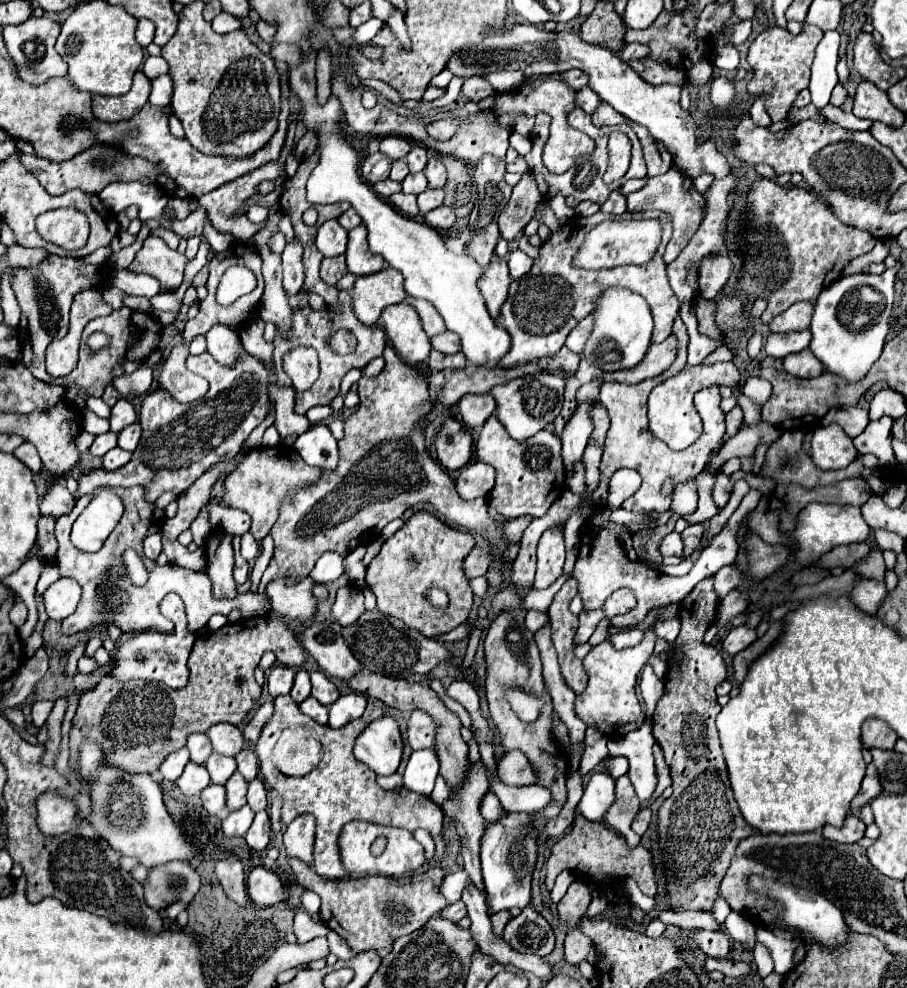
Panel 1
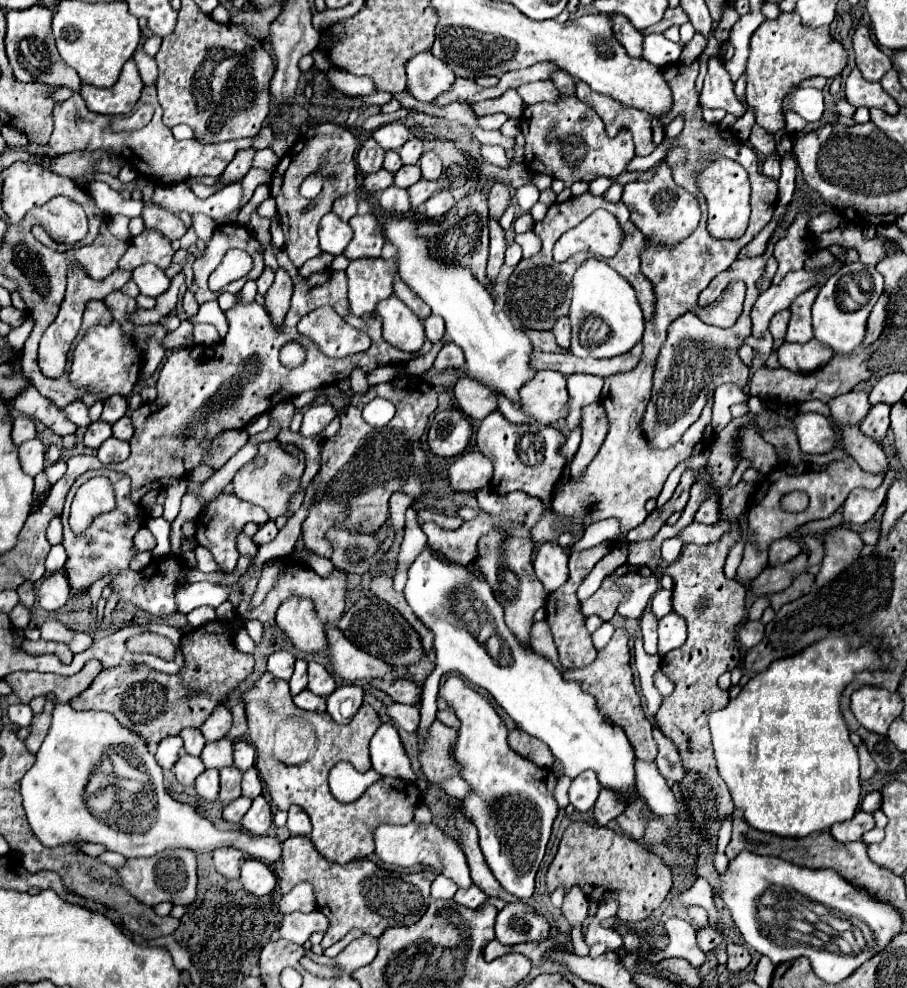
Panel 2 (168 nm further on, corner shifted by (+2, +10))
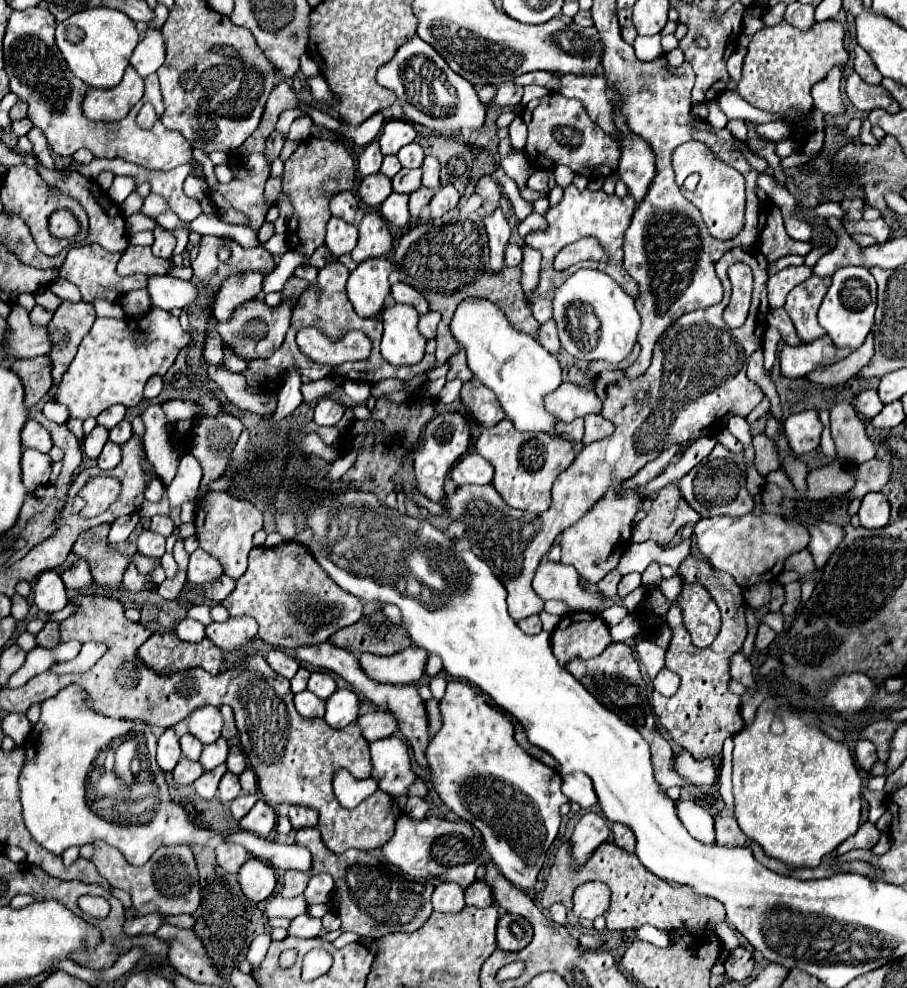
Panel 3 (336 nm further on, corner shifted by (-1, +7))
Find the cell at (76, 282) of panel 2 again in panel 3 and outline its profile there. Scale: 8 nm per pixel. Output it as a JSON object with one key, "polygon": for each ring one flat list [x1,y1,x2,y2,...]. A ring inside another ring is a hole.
{"polygon":[[97,243,83,245,83,247,77,247,77,249,69,249,67,259,63,261,63,265,59,269,59,277,71,281,73,285,77,285,83,293,83,301,107,299,109,302,115,302,127,291,147,287,147,277,145,275,131,275,131,277,119,277,117,275,115,267,117,267,117,261,121,259,121,255,123,253,109,253]]}

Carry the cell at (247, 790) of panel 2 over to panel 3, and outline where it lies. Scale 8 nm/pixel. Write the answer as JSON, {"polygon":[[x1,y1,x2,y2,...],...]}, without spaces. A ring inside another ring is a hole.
{"polygon":[[247,767,241,775,239,775,239,781,241,781,241,789,243,793,257,793,257,779,255,779,255,773]]}

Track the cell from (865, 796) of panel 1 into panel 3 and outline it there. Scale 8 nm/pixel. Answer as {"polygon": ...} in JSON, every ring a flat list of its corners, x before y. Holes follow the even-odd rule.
{"polygon":[[861,739,855,747,855,761,859,763,859,767,863,767,865,771,869,771,873,767,873,763,877,761,877,753,875,753,875,745,867,739]]}

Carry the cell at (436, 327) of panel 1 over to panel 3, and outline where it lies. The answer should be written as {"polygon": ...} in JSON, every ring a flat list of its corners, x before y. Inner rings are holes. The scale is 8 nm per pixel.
{"polygon":[[393,283,391,285,391,295,393,295,395,303,409,303,409,305,413,305,419,315,429,311,427,301,423,299,423,295,417,289,413,289,413,287,405,285,405,283]]}

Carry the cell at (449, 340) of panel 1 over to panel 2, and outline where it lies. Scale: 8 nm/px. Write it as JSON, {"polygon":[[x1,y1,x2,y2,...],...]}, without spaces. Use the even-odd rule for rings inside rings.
{"polygon":[[434,314,424,320,424,328,426,328,426,336,430,342,440,342,444,332,446,332,444,320,440,316,434,316]]}

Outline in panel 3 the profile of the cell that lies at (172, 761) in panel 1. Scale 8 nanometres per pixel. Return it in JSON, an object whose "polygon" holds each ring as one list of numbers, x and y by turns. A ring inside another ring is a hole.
{"polygon":[[169,727,163,731,163,735,159,737,159,745,157,745,157,763,163,771,173,771,173,767,177,765,177,761,181,759,181,747,179,747,179,737,175,735,175,731]]}

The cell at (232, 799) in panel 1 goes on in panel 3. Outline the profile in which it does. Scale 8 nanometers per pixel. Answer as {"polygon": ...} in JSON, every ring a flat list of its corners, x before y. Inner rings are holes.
{"polygon":[[225,773,221,783,219,783,219,789,217,789,217,797,225,803,225,801,233,801,235,797,241,795,241,785,239,785,239,777,233,775,233,773]]}

